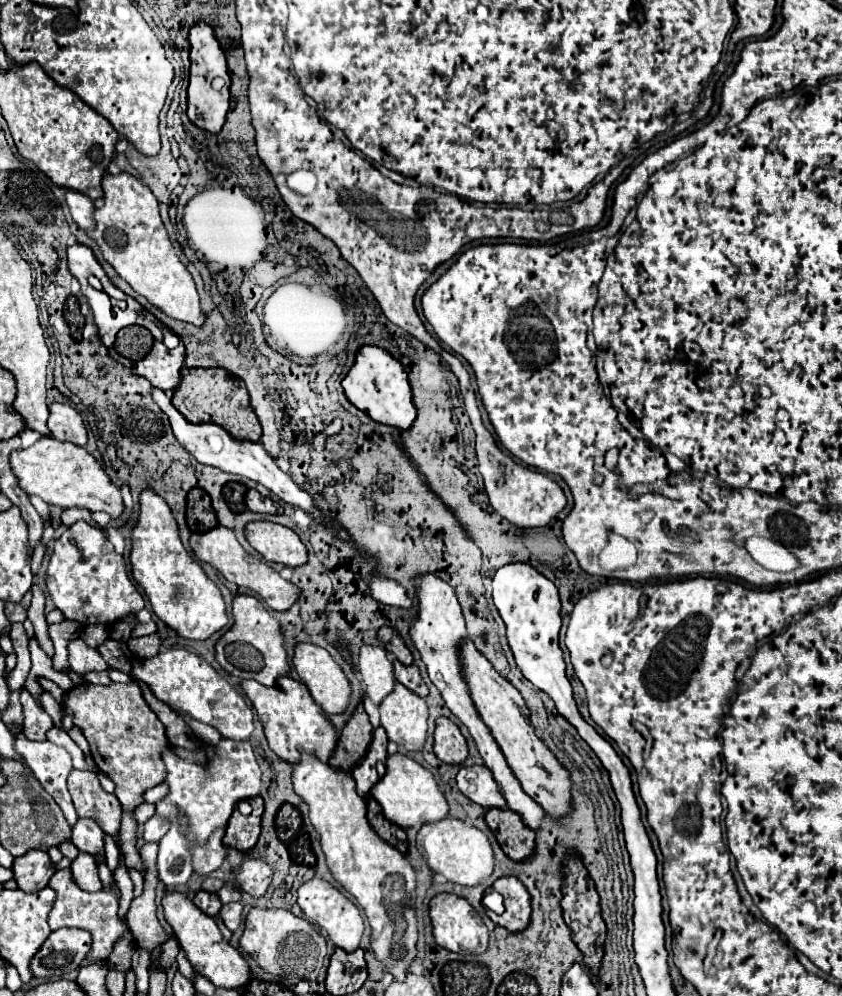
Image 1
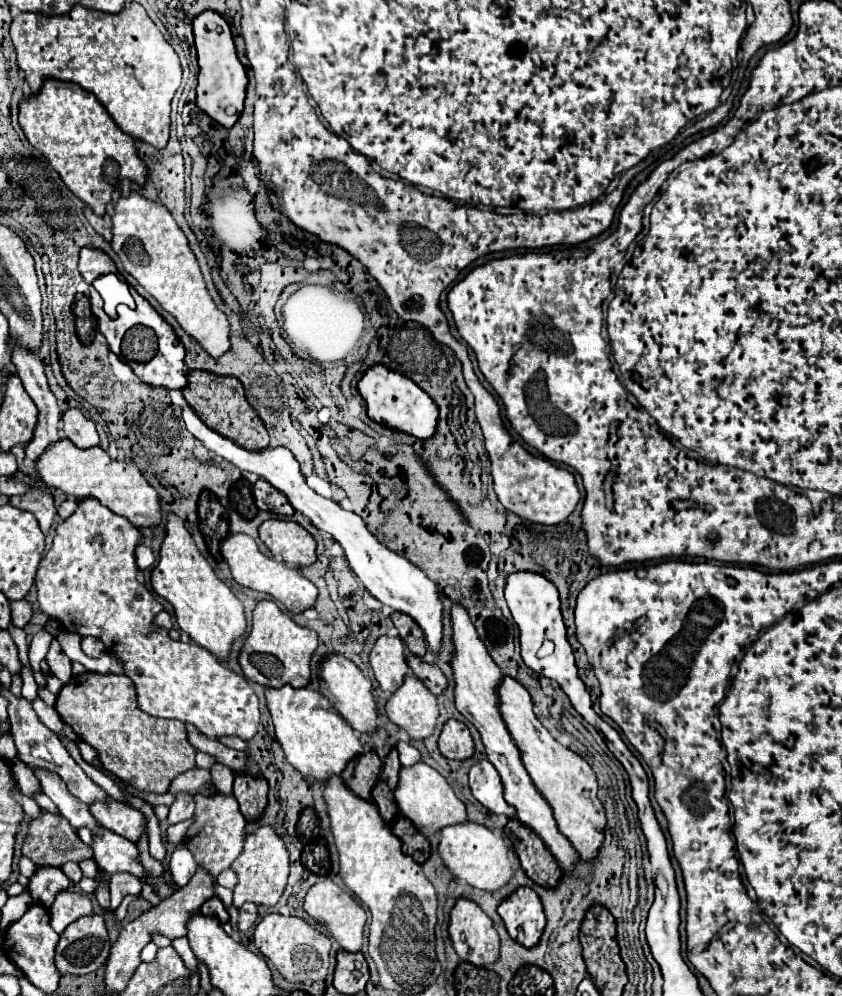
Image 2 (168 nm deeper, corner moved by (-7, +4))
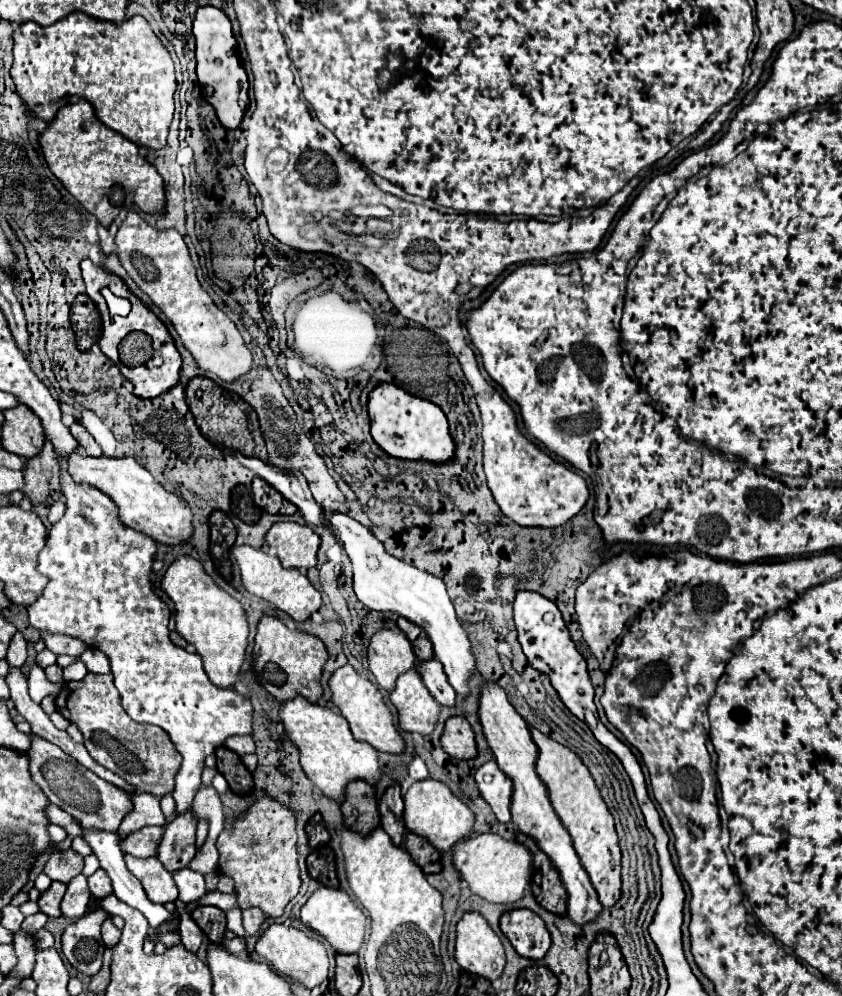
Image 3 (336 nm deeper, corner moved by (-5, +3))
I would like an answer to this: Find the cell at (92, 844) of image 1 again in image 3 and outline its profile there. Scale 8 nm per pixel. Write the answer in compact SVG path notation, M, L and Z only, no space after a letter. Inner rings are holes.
M124 854L124 858L126 858L128 870L142 882L144 892L148 894L148 898L152 902L166 904L166 902L174 902L178 898L178 888L174 884L172 874L166 868L162 868L162 864L156 856L136 858L136 856Z

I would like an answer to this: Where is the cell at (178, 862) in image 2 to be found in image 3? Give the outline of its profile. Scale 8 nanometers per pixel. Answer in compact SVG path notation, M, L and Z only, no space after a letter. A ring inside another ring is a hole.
M182 868L180 872L174 872L174 882L178 886L178 892L180 892L180 900L184 904L190 904L190 902L196 902L200 896L204 896L206 892L206 886L204 886L204 876L196 870L190 870L190 868Z

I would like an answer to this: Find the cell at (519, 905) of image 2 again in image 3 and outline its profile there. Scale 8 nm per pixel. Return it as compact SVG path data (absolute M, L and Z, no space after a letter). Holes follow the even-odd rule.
M528 908L504 912L500 918L500 930L512 942L516 952L530 960L540 960L552 944L544 920Z

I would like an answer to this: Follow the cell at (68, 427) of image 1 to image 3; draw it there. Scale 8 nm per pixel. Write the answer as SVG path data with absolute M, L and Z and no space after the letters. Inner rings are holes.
M74 422L74 424L70 426L70 432L72 432L72 436L76 438L76 442L84 448L84 452L86 452L88 456L100 456L100 454L102 454L102 450L100 450L100 446L96 444L96 440L90 436L90 432L88 432L80 422Z

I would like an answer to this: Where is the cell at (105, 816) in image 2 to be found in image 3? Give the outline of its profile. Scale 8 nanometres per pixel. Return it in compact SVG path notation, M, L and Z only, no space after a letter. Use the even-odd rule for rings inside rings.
M144 826L124 838L118 838L120 848L124 848L126 854L138 856L138 858L148 858L156 854L158 842L162 840L162 826Z

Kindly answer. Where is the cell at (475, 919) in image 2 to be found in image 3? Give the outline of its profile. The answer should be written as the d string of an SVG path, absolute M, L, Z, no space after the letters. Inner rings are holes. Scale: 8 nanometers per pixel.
M466 912L456 924L456 962L472 974L496 980L504 970L504 948L498 934L478 912Z

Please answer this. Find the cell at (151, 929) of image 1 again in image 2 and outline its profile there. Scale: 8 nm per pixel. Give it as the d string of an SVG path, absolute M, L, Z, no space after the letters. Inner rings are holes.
M188 819L188 821L182 821L182 823L176 823L176 825L172 825L170 829L168 829L168 833L166 833L166 839L170 841L170 843L182 843L184 841L184 835L186 835L186 831L188 831L188 827L194 823L194 819Z

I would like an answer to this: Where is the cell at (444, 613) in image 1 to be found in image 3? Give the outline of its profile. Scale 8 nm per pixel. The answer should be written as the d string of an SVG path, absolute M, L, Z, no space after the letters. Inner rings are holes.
M484 682L480 684L480 698L478 698L478 720L482 724L482 732L486 736L486 742L492 750L492 756L496 764L506 772L506 776L514 784L512 792L512 822L518 826L518 830L538 842L538 848L548 854L556 870L560 872L560 880L568 892L568 916L576 924L584 924L592 920L600 910L602 904L598 902L598 894L594 886L588 880L586 870L580 864L578 854L572 848L572 840L562 826L560 818L556 816L544 782L536 774L536 754L538 748L532 742L532 736L528 732L528 724L522 720L522 716L516 712L516 708L510 704L504 688L498 682Z

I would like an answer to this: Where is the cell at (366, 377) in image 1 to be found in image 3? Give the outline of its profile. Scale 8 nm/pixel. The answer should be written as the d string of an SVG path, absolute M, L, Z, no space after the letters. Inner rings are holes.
M380 382L370 392L368 416L370 416L370 434L374 442L390 456L408 460L428 460L428 462L446 462L454 456L454 442L450 438L448 420L444 412L436 404L412 396L396 384Z

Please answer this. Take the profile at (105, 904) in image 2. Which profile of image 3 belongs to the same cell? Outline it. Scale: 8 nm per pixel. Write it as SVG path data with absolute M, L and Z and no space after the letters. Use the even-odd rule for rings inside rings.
M106 916L102 924L102 940L106 942L106 946L114 946L120 940L120 930L112 924L112 916Z

